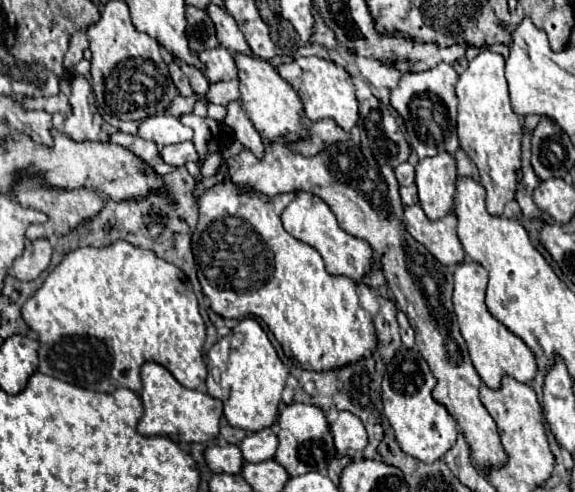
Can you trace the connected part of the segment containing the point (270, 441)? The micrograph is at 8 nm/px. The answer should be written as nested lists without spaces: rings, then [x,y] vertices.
[[[263,428],[259,432],[251,432],[239,444],[245,462],[265,462],[271,460],[277,450],[277,436],[273,436],[271,428]]]

